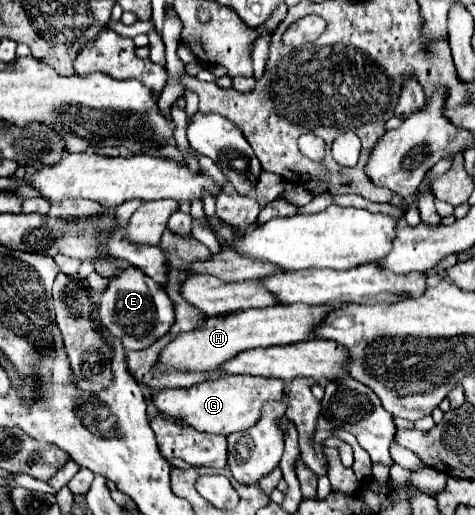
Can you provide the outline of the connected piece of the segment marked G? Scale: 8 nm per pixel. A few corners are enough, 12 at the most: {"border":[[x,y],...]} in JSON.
{"border":[[223,376],[159,390],[153,406],[189,426],[231,434],[257,422],[285,382]]}

